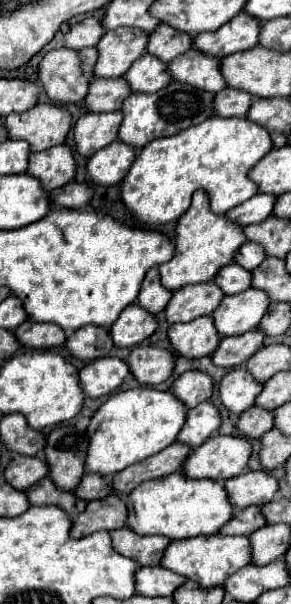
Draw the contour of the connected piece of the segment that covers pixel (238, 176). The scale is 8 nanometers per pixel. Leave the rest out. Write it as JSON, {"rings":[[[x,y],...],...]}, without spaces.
{"rings":[[[217,118],[181,130],[175,136],[155,138],[137,152],[133,166],[121,180],[121,200],[135,224],[159,226],[175,222],[191,202],[195,190],[205,190],[215,214],[225,214],[257,194],[247,172],[271,150],[269,132],[245,118]]]}

